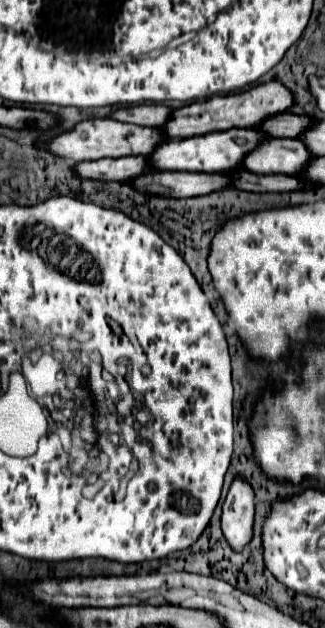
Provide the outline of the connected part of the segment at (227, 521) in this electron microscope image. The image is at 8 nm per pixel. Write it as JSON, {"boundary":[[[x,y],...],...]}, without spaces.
{"boundary":[[[235,478],[221,514],[221,530],[233,552],[241,552],[253,538],[253,490],[243,478]]]}

